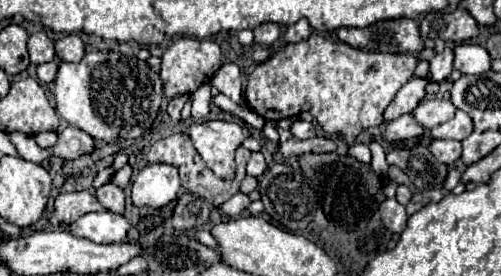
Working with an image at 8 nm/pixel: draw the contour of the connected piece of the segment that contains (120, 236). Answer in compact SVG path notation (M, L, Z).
M90 212L78 218L74 224L70 224L70 232L74 236L92 240L96 244L114 244L122 242L128 234L128 220L122 214L114 212Z

